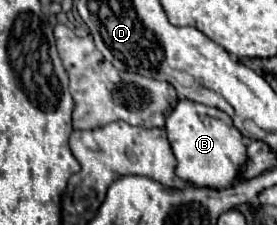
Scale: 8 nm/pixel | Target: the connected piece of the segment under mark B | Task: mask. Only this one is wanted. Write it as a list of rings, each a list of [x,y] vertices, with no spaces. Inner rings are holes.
[[[180,99],[166,117],[166,133],[178,161],[176,175],[180,179],[190,181],[196,187],[212,189],[226,189],[238,179],[246,161],[246,145],[230,115],[190,99]]]

